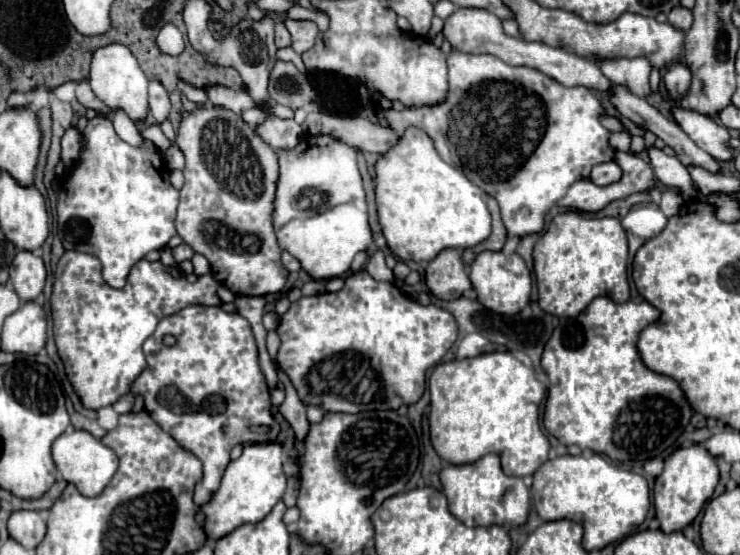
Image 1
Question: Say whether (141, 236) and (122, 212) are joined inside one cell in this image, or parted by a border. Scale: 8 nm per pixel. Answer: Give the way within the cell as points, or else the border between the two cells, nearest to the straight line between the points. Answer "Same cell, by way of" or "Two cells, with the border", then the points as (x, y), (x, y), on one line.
Same cell, by way of (135, 222)

